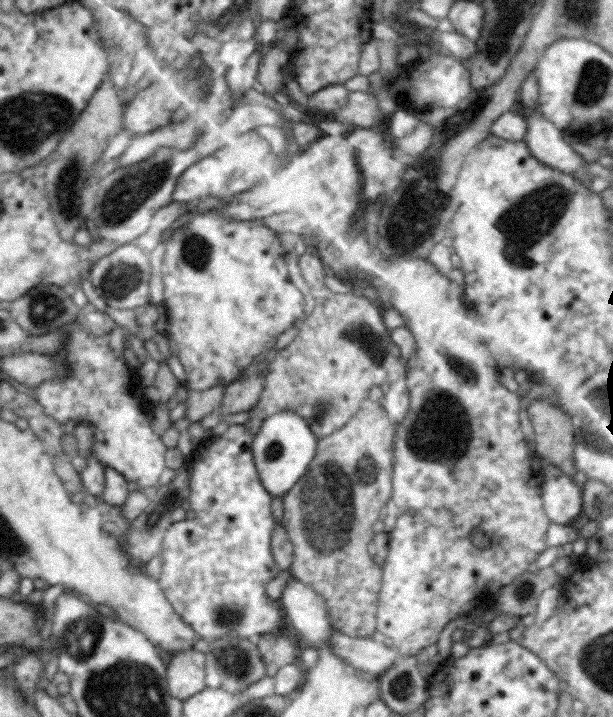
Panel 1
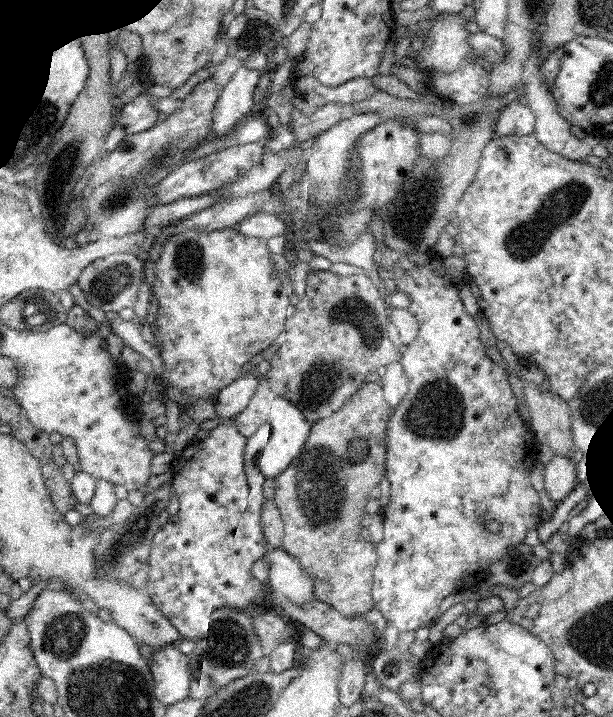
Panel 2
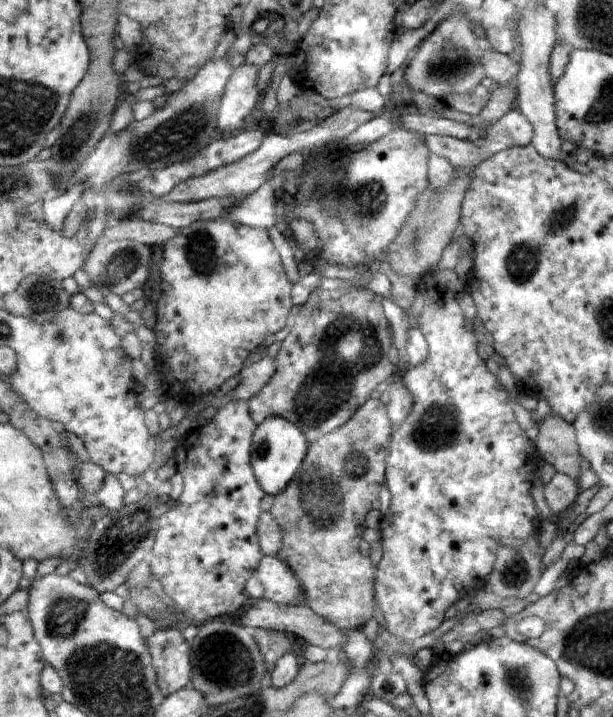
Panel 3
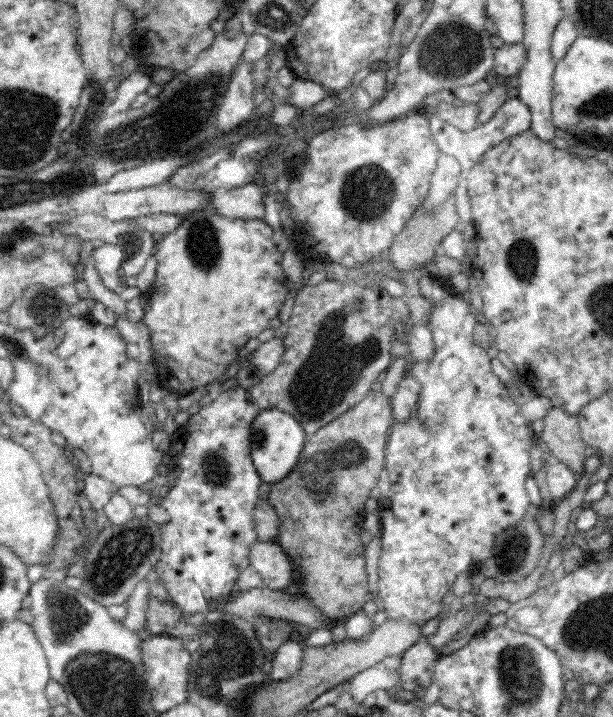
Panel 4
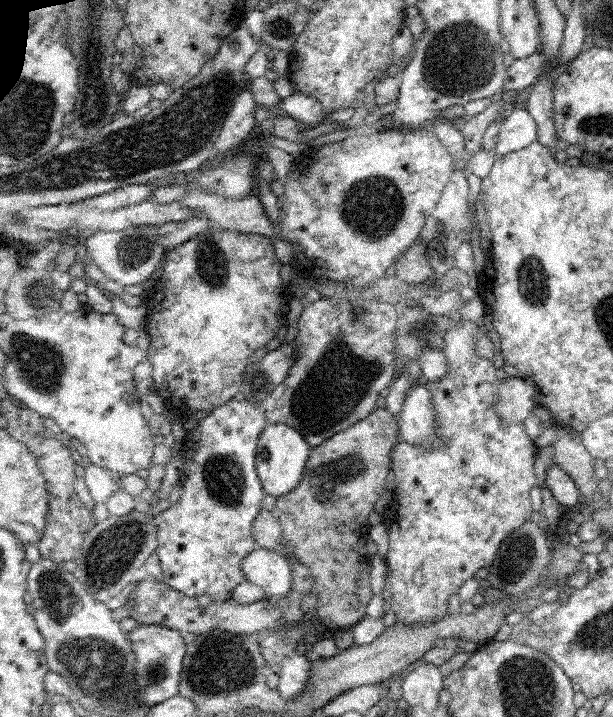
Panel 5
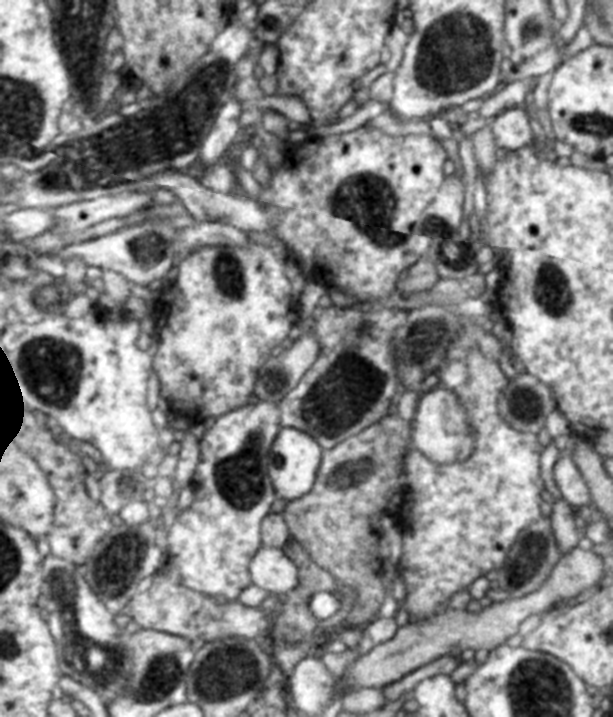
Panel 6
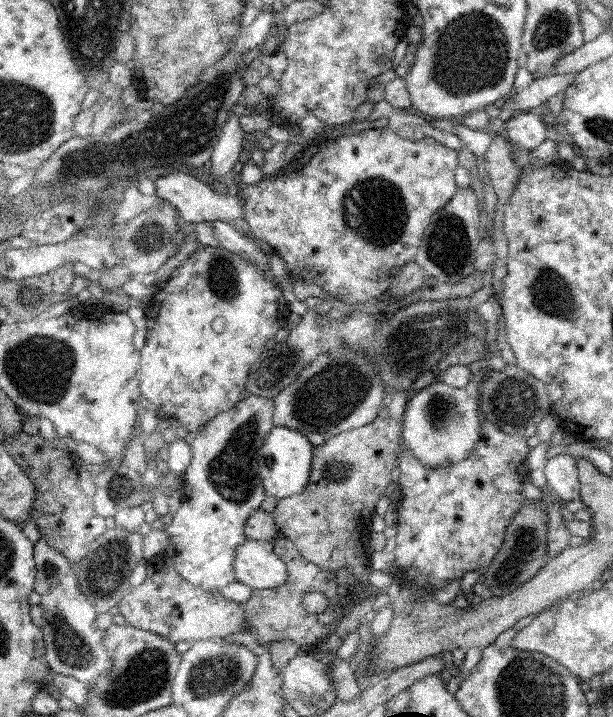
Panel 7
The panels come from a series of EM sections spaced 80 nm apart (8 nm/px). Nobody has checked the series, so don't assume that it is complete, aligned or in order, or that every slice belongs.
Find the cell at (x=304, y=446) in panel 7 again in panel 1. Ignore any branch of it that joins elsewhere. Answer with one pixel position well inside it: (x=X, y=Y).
(x=285, y=447)

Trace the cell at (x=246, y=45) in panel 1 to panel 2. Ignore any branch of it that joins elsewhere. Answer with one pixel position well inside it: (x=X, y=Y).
(x=236, y=100)

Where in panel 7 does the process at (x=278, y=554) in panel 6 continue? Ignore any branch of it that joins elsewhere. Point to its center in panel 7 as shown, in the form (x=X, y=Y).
(x=256, y=565)

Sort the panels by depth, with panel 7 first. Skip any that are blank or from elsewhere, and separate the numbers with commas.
7, 6, 5, 4, 3, 2, 1

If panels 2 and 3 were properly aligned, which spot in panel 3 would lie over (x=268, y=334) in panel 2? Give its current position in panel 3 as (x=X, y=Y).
(x=270, y=321)

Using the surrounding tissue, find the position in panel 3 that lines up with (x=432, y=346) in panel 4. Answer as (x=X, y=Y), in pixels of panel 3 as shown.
(x=435, y=358)

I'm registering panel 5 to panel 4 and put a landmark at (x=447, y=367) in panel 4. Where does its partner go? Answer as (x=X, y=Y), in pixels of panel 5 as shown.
(x=450, y=379)

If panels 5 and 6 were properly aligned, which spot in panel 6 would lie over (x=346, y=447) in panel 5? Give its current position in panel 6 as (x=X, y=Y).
(x=356, y=450)

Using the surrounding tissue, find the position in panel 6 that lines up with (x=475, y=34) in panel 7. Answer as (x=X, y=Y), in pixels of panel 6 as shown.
(x=465, y=31)

